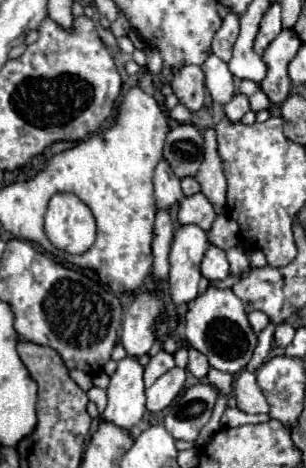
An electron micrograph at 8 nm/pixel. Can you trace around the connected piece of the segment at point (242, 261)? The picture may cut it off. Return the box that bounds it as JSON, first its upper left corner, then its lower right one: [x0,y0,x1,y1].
[227,246,249,276]

